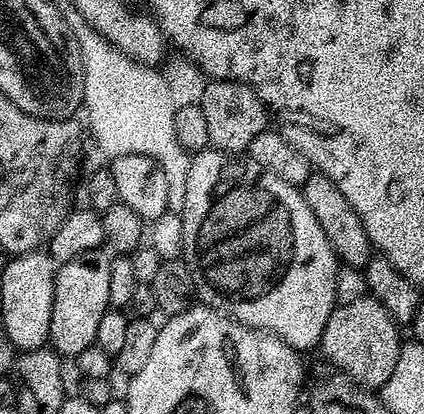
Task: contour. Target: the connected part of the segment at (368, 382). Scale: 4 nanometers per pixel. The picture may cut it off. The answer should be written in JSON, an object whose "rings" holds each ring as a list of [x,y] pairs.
{"rings":[[[366,297],[359,301],[351,301],[351,305],[336,306],[323,329],[323,337],[319,344],[319,351],[326,355],[328,362],[342,375],[348,379],[353,379],[359,386],[366,389],[380,389],[385,382],[391,377],[392,371],[395,370],[395,361],[399,361],[401,344],[403,336],[400,335],[399,325],[383,309],[379,300],[372,297]]]}

